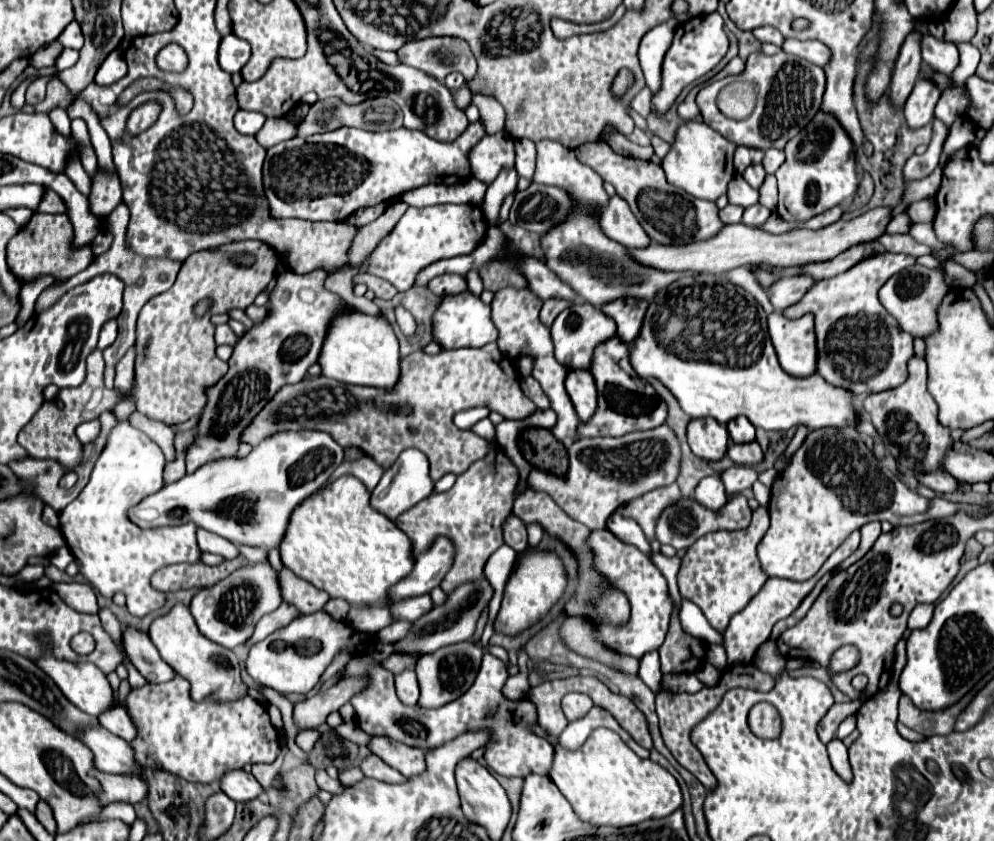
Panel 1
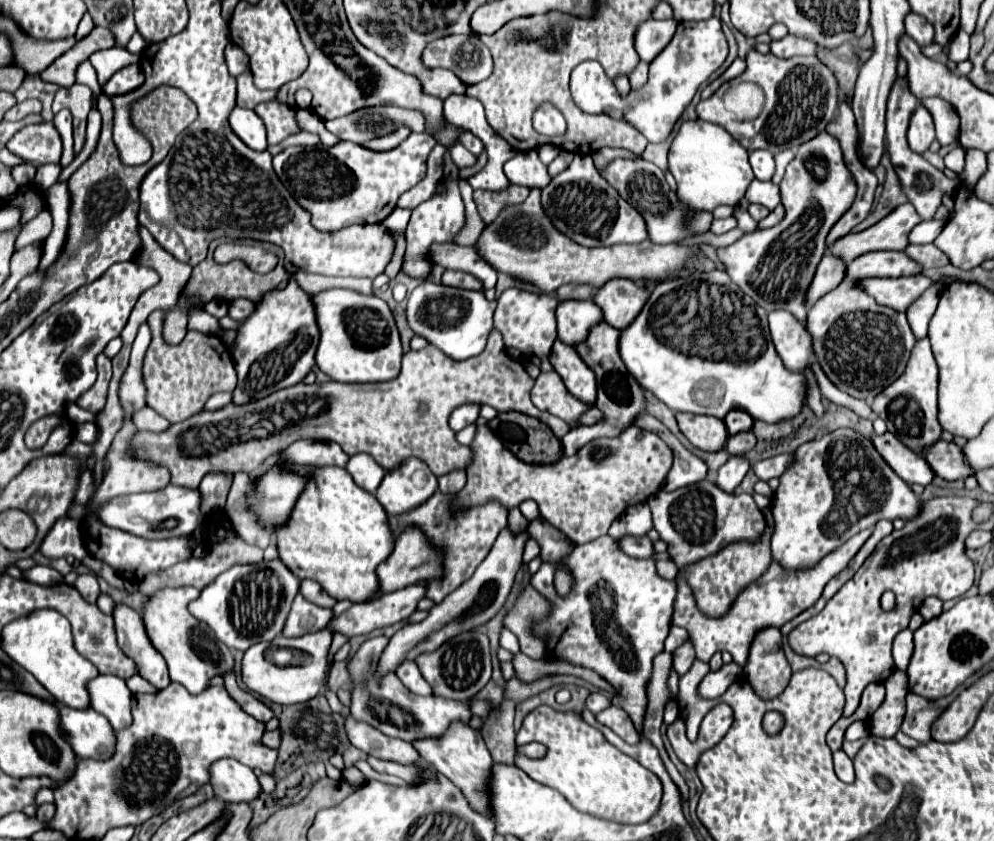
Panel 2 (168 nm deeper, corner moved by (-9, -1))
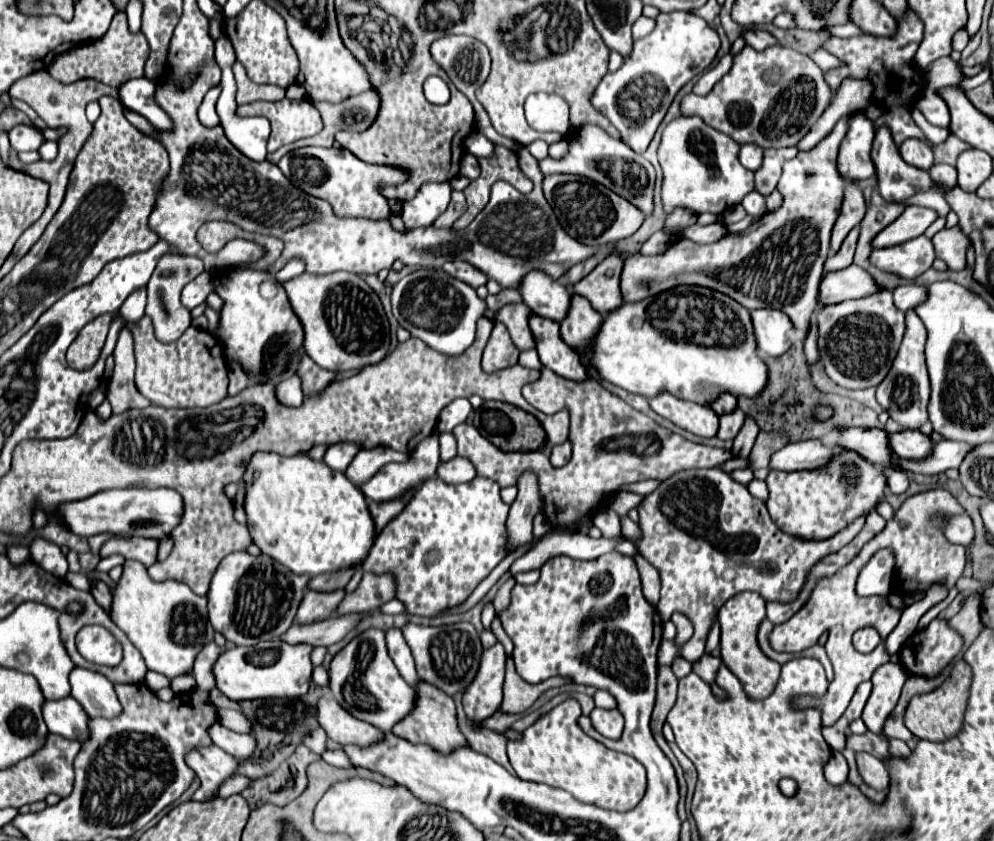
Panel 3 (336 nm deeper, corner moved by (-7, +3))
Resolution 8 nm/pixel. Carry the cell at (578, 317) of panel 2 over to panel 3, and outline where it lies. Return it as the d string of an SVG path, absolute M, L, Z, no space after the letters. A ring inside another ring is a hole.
M529 271L525 279L519 283L519 293L523 303L541 317L561 321L567 315L569 301L571 301L571 289L561 285L559 281L553 281L543 271Z

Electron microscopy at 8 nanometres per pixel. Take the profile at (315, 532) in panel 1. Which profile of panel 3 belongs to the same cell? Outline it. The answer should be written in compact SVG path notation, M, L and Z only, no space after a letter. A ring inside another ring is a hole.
M257 451L257 455L245 463L241 481L245 483L243 507L247 513L247 529L263 555L273 557L293 573L309 573L313 577L325 571L359 567L367 559L369 549L375 543L373 519L369 515L365 495L345 477L345 473L333 471L323 461L309 459L307 455L283 457L277 453Z

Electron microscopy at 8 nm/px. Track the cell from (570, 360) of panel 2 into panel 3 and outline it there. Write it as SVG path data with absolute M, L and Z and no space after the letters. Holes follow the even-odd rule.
M531 315L531 331L543 367L573 381L583 381L587 377L577 353L561 339L557 323Z

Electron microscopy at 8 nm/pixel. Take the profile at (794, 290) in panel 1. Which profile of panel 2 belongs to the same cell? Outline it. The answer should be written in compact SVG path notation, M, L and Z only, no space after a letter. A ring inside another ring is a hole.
M823 255L823 259L819 261L819 267L813 275L811 287L807 289L807 307L811 307L819 297L823 297L825 293L829 293L831 289L835 289L845 277L845 263L833 255Z

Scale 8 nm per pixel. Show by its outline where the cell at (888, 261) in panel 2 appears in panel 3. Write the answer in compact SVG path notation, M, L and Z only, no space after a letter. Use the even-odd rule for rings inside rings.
M925 235L895 247L875 249L871 253L871 263L875 267L895 273L909 281L925 273L933 265L933 261L935 261L935 249L931 239L927 239Z

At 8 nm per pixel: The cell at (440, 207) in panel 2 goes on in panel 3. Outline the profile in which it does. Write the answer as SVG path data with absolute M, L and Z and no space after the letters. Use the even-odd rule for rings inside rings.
M425 183L411 201L403 203L401 219L405 227L429 227L447 209L451 199L449 183Z

